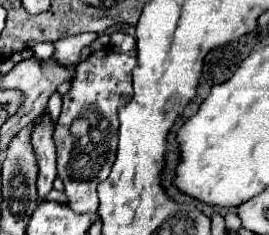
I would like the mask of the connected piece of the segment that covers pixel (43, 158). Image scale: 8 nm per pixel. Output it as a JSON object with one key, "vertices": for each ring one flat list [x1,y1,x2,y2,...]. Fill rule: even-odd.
{"vertices":[[46,115,42,121,36,123,32,133,32,145,38,159,38,199,44,201,46,195,52,189,52,183,56,179,56,147,52,139,52,121]]}

